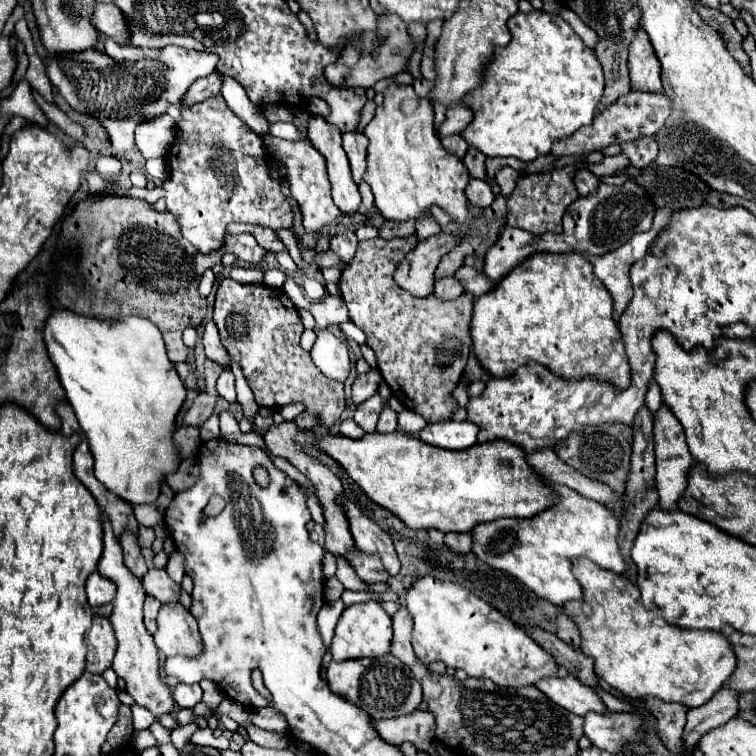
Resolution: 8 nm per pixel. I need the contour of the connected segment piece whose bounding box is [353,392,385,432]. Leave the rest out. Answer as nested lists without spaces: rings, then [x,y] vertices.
[[[375,392],[369,400],[365,400],[363,404],[357,406],[357,412],[353,416],[353,420],[365,430],[365,432],[375,432],[375,426],[377,426],[377,420],[379,420],[379,414],[383,410],[385,402],[381,398],[379,392]]]

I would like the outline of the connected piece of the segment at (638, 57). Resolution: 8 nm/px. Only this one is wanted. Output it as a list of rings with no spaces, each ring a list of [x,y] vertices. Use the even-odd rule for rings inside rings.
[[[639,26],[629,50],[629,78],[631,78],[633,90],[663,92],[659,74],[661,74],[661,64],[655,56],[653,46],[649,44],[647,34]]]

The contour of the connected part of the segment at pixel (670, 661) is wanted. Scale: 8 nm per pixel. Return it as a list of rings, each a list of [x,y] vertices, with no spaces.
[[[581,558],[575,562],[575,576],[579,578],[579,584],[583,586],[585,598],[583,602],[589,606],[589,614],[585,612],[581,602],[565,602],[567,614],[573,618],[573,622],[581,630],[581,650],[595,660],[595,674],[603,678],[611,688],[627,694],[629,698],[661,698],[665,702],[677,702],[687,708],[703,706],[711,700],[711,696],[721,690],[721,686],[727,682],[727,678],[733,674],[737,666],[737,656],[731,648],[731,642],[721,632],[707,632],[707,630],[683,630],[679,626],[673,626],[665,622],[655,612],[645,610],[641,602],[641,590],[637,582],[603,570],[595,566],[591,560]]]

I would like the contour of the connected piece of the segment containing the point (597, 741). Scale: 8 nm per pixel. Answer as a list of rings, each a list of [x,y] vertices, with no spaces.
[[[603,712],[603,714],[585,714],[583,732],[593,742],[593,746],[607,752],[621,752],[627,738],[639,738],[639,726],[631,722],[627,712]]]

